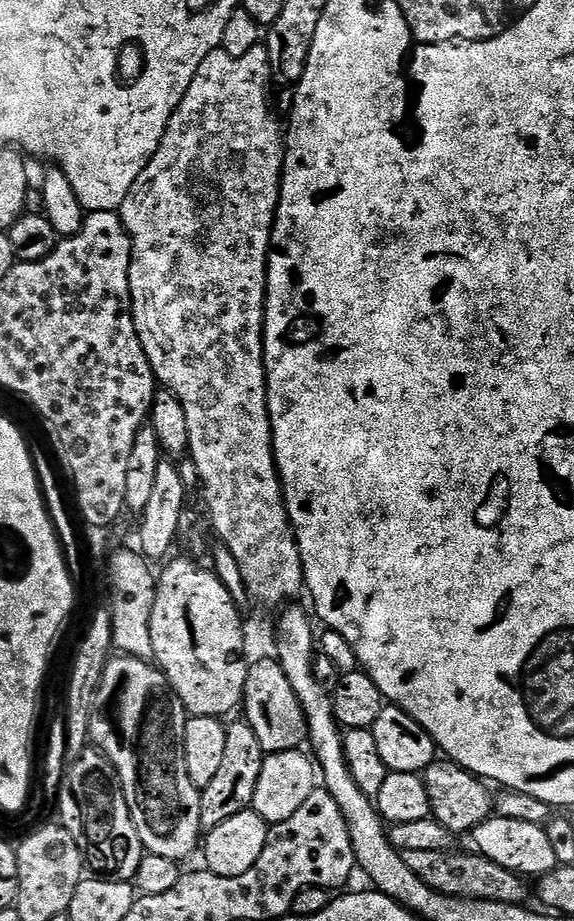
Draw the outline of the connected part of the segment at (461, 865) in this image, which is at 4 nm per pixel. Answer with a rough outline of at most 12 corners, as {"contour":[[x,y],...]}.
{"contour":[[410,850],[436,892],[527,905],[530,884],[475,851]]}

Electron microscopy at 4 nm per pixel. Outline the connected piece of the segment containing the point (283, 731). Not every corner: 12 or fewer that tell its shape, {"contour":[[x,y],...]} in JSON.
{"contour":[[279,659],[249,667],[246,722],[266,754],[309,743],[308,718]]}

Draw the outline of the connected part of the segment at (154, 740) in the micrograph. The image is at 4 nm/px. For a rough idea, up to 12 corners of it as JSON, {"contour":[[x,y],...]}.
{"contour":[[108,661],[91,743],[145,853],[202,844],[189,715],[155,663]]}

